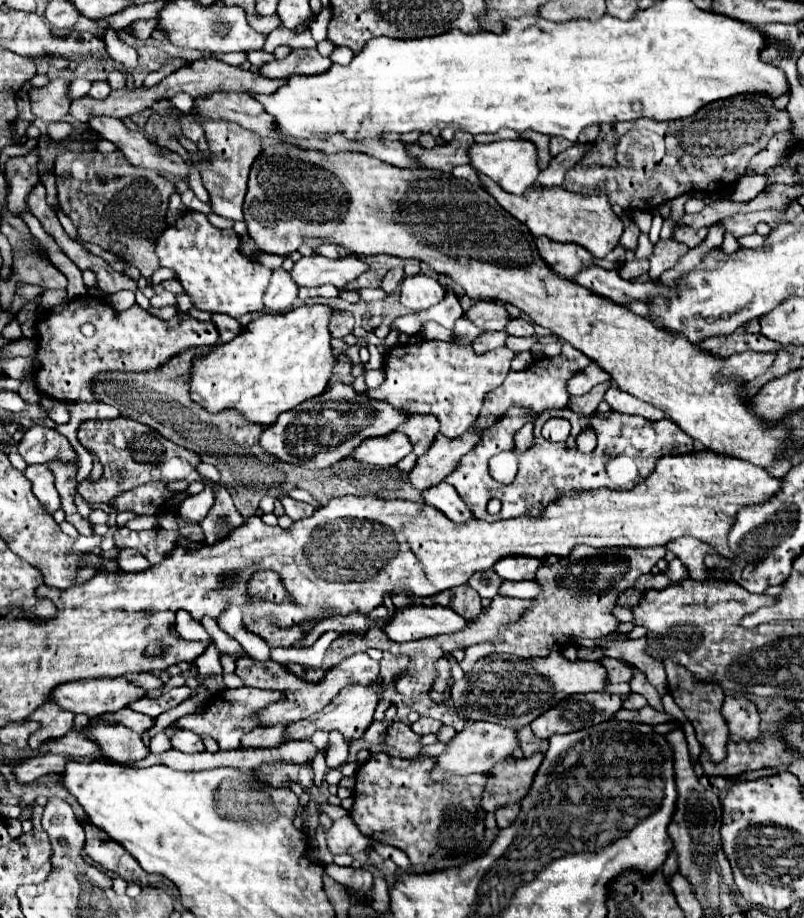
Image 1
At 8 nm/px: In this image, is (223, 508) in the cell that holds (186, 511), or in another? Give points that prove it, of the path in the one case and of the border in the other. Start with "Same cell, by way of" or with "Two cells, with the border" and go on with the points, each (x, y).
Two cells, with the border (199, 523), (204, 518), (206, 518), (208, 512), (210, 512), (210, 508), (212, 508), (214, 502), (216, 502), (216, 494), (212, 486)

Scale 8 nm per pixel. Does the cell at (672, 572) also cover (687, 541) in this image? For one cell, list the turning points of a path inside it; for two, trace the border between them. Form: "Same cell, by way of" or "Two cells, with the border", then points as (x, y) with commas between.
Two cells, with the border (676, 559), (680, 560), (681, 563), (687, 567), (689, 578)

